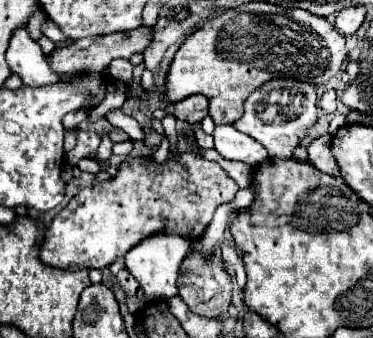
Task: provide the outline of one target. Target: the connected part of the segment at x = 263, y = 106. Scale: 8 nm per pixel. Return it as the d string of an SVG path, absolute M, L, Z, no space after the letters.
M272 79L270 83L264 83L262 89L254 91L250 99L246 99L246 111L238 123L238 131L244 131L258 143L262 143L270 159L292 159L294 149L300 147L300 143L308 137L310 129L318 121L320 113L320 99L316 95L316 87L310 83L302 83L296 79Z

